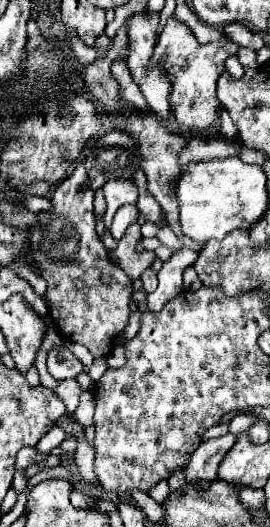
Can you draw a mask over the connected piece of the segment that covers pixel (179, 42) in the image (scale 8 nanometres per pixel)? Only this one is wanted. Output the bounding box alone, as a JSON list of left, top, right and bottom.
[152,16,238,134]

